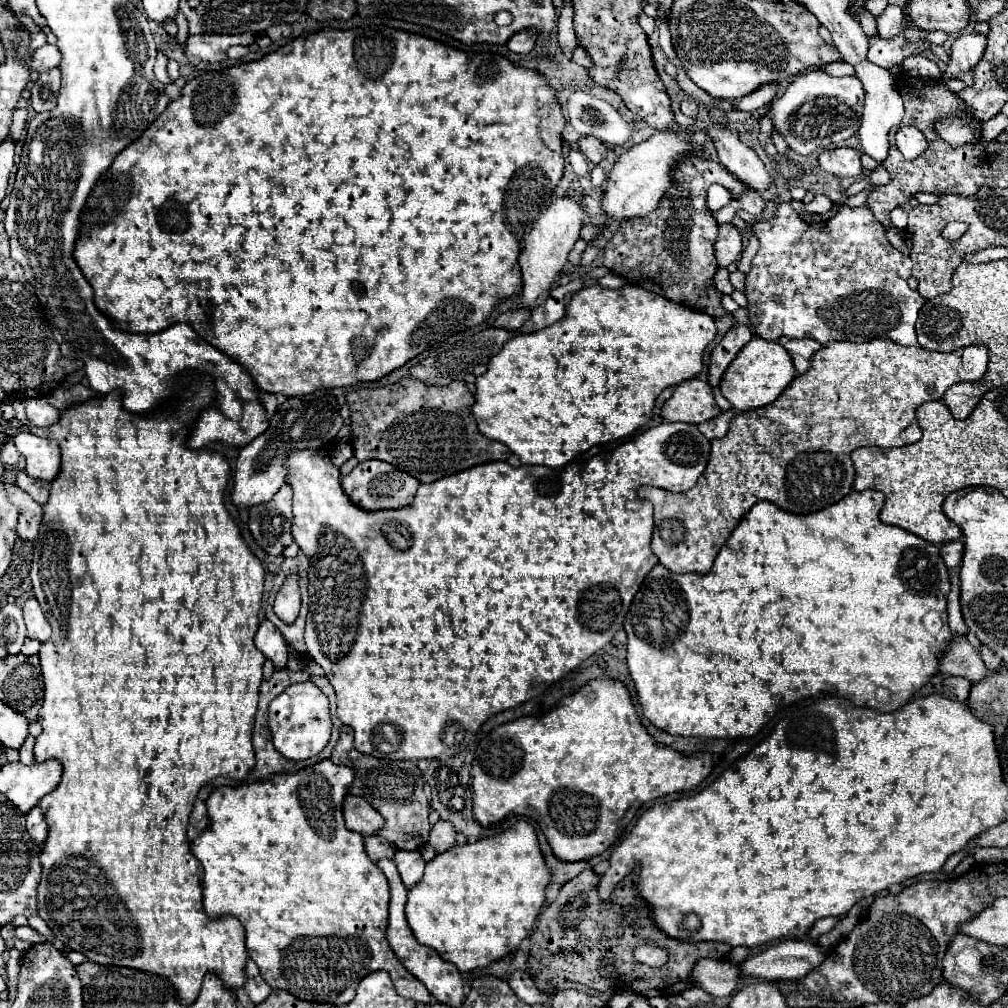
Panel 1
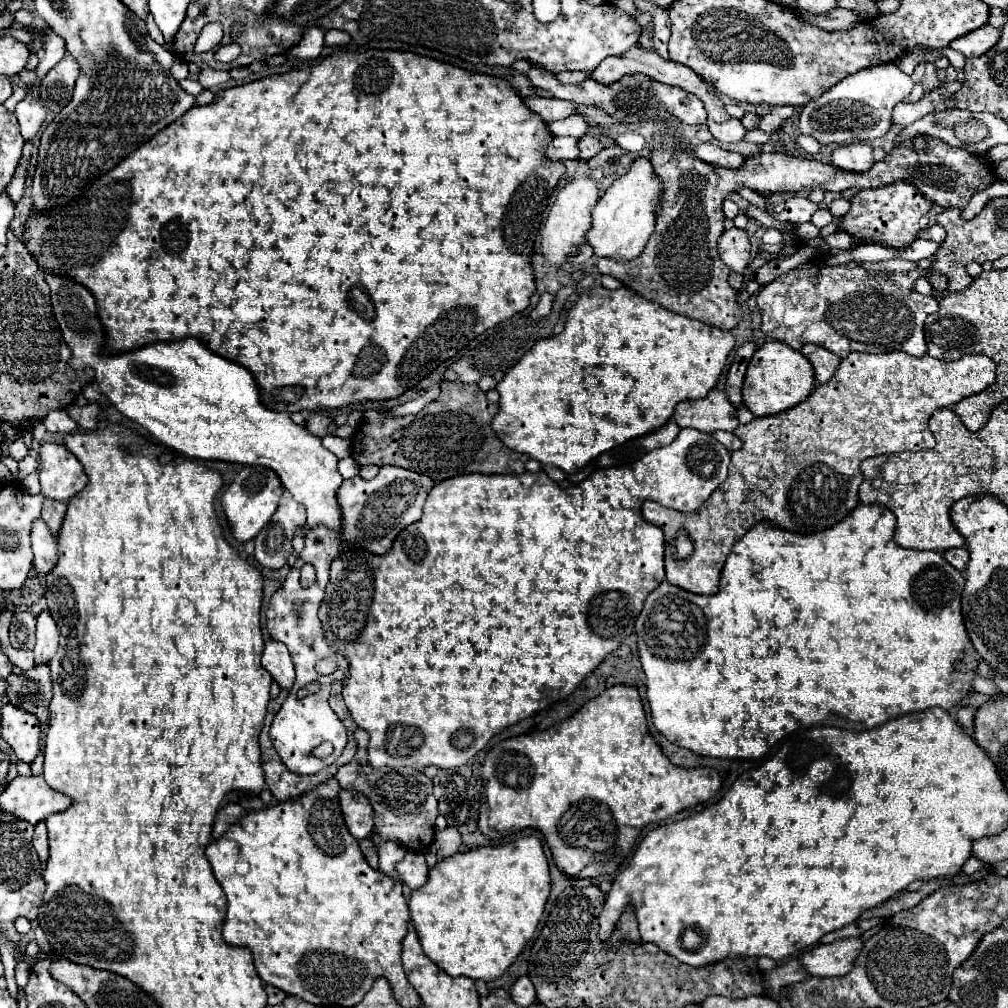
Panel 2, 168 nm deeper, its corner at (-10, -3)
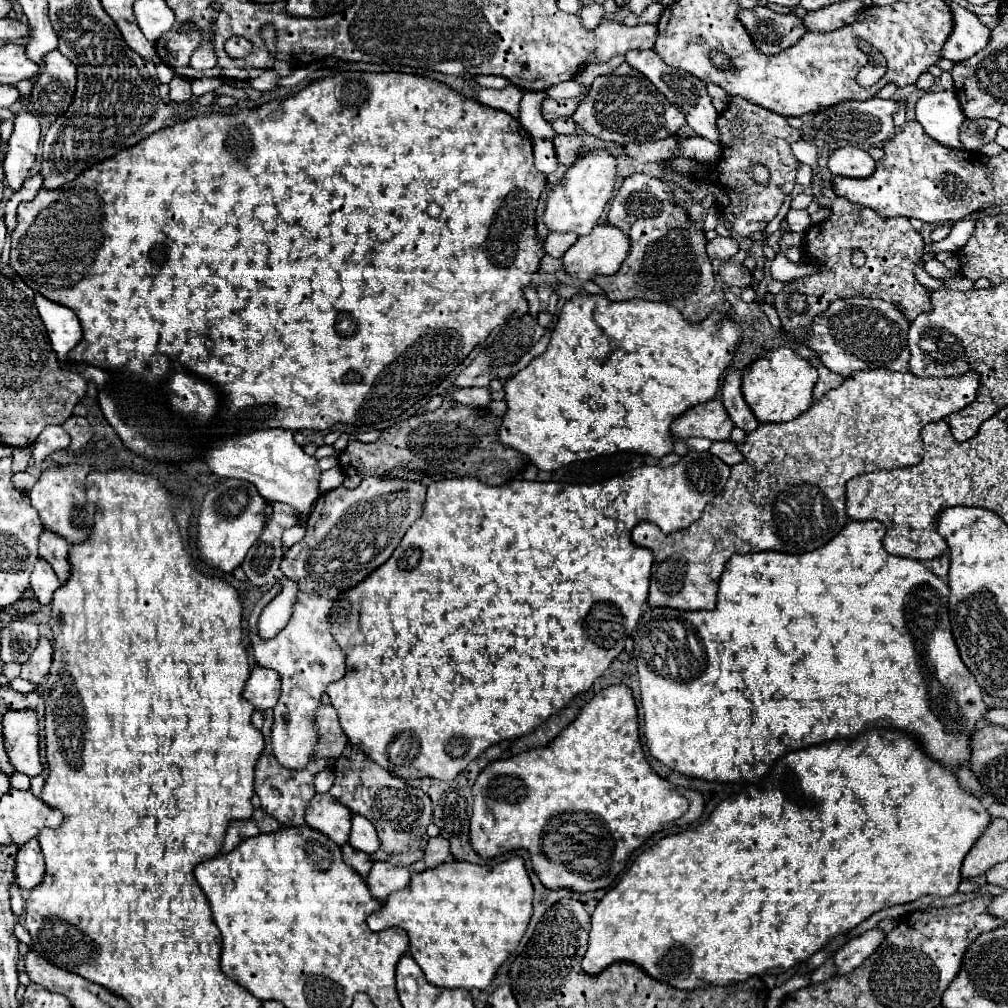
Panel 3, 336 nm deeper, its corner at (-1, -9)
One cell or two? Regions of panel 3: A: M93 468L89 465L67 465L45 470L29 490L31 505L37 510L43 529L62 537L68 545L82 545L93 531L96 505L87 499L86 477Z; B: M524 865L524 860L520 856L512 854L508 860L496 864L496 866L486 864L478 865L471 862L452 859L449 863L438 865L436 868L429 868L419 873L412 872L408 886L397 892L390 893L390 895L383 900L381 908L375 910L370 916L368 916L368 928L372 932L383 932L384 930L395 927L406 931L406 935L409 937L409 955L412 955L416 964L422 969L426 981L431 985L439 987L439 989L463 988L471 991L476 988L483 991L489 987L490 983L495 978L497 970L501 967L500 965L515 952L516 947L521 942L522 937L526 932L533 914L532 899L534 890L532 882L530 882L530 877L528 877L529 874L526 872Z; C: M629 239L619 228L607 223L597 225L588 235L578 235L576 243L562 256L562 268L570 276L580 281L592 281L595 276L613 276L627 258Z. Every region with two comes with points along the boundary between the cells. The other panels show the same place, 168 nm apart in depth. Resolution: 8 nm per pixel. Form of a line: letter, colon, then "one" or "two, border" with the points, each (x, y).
A: one
B: one
C: one

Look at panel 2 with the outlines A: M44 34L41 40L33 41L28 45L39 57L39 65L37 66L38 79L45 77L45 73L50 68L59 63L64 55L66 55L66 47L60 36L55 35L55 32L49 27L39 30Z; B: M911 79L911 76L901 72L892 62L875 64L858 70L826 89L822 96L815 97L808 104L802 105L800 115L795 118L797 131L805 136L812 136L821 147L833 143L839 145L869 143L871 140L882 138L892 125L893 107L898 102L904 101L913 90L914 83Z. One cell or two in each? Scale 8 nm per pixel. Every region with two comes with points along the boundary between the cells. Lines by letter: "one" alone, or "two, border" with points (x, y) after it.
A: one
B: one

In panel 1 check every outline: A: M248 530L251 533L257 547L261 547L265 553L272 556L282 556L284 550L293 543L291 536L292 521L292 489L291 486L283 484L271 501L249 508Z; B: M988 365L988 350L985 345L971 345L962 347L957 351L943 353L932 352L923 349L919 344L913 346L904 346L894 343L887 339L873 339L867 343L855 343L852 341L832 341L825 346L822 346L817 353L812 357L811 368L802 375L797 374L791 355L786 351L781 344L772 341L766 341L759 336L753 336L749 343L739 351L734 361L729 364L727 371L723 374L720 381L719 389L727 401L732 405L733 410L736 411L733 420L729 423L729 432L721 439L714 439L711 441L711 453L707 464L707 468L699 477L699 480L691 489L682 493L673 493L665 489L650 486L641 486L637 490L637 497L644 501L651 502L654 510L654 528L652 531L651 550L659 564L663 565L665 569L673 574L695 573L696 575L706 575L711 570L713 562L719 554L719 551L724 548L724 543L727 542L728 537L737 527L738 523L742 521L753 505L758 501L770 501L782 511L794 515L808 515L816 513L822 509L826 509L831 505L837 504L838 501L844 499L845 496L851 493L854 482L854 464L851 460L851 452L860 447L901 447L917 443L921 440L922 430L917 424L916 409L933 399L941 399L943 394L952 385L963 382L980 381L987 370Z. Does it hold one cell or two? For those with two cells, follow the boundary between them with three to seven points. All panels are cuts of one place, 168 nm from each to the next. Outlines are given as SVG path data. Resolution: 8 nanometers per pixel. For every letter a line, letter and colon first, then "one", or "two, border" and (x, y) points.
A: one
B: two, border (797, 374), (778, 396), (765, 406), (736, 412)

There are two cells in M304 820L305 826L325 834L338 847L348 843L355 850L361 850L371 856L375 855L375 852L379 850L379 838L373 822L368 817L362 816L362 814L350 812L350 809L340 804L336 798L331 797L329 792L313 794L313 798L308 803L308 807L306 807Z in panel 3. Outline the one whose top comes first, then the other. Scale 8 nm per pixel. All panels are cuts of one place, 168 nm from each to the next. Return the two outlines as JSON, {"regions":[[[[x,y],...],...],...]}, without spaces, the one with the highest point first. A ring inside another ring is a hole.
{"regions":[[[[329,792],[315,793],[304,813],[305,826],[343,846],[350,837],[352,813]]],[[[352,813],[351,831],[348,844],[355,850],[361,850],[368,855],[375,855],[379,850],[379,838],[376,827],[368,817]]]]}

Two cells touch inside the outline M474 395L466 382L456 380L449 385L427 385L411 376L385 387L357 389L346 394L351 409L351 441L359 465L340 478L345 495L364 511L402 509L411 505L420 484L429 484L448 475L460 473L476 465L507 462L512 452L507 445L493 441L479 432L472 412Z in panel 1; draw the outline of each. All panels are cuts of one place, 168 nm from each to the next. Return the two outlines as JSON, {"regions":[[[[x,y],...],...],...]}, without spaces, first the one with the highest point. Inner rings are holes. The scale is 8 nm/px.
{"regions":[[[[411,376],[385,387],[357,389],[346,394],[346,404],[351,409],[351,441],[353,454],[359,462],[377,459],[409,473],[420,484],[429,484],[448,475],[460,473],[476,465],[507,462],[512,452],[507,445],[493,441],[479,432],[472,412],[474,395],[469,392],[466,382],[456,380],[449,385],[427,385]]],[[[377,459],[360,462],[351,473],[340,478],[340,483],[345,495],[351,498],[353,505],[369,512],[408,507],[420,485],[420,481],[409,476],[409,473],[400,471],[394,465]]]]}

